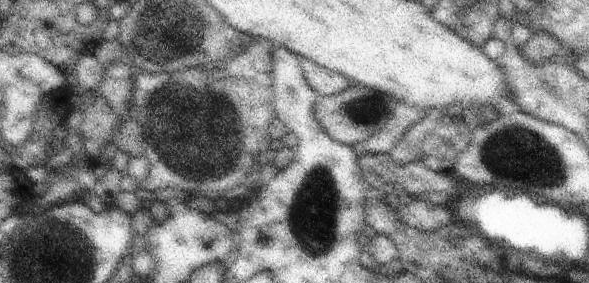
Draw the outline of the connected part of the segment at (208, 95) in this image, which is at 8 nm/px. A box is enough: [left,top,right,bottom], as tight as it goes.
[93,37,275,193]

